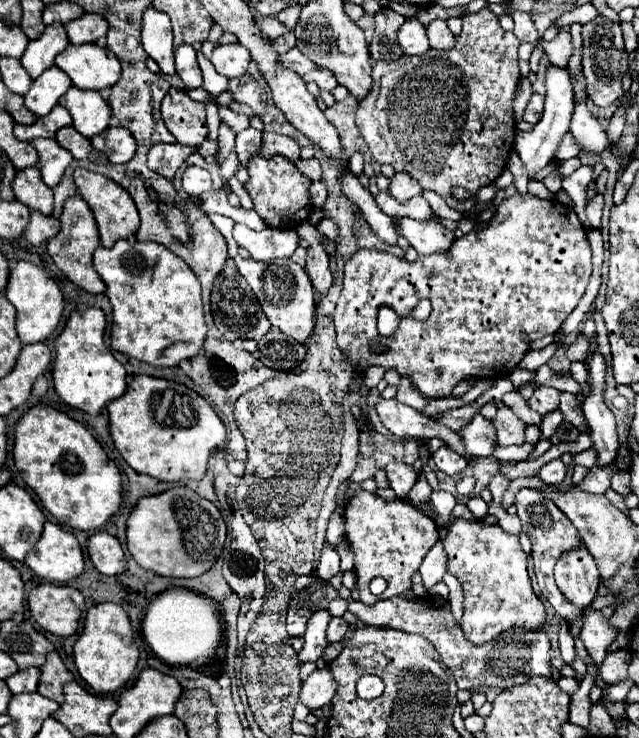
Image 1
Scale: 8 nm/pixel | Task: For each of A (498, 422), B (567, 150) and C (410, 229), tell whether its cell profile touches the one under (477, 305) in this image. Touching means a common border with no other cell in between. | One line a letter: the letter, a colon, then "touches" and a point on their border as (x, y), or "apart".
A: apart
B: apart
C: touches (438, 252)

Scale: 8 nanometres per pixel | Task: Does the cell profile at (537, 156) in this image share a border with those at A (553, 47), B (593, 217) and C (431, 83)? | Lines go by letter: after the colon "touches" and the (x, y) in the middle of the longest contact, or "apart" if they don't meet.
A: touches (557, 65)
B: apart
C: touches (514, 139)

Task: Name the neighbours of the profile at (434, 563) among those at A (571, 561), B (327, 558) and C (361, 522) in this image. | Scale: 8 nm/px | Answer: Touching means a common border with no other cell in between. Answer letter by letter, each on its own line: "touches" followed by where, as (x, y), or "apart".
A: apart
B: apart
C: touches (427, 553)

